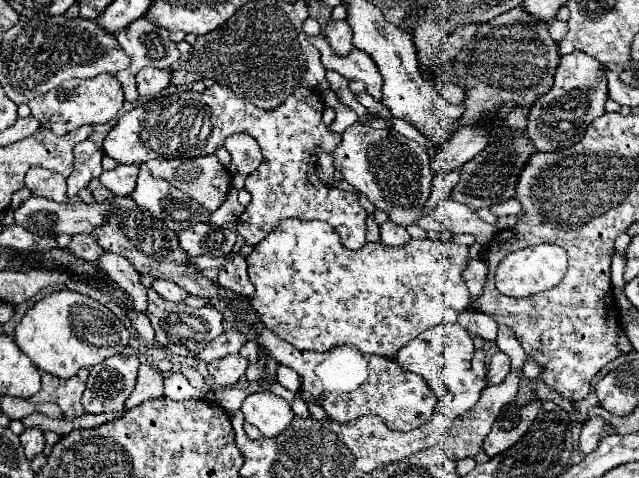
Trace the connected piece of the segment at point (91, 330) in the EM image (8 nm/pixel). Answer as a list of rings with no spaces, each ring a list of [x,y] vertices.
[[[58,290],[38,300],[18,322],[16,342],[20,350],[44,372],[72,378],[80,368],[92,368],[120,354],[128,344],[128,330],[104,304],[72,290]]]

